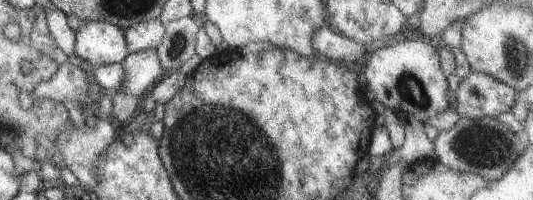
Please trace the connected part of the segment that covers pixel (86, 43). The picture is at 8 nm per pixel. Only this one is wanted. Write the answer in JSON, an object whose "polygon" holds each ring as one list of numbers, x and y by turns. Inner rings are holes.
{"polygon":[[83,22,75,36,74,54,92,66,120,63,128,55,124,31,108,22]]}

